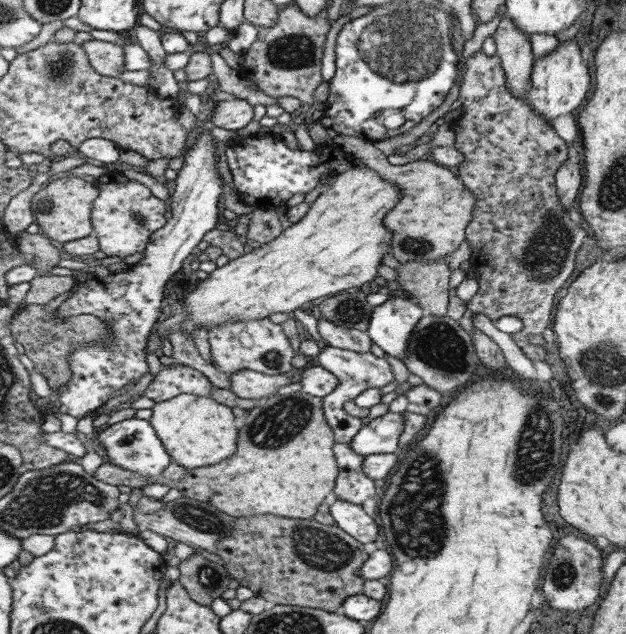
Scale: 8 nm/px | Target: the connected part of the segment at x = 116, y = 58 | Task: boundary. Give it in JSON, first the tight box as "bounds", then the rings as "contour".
{"bounds":[82,40,123,78],"contour":[[[87,40],[82,44],[89,65],[98,73],[117,78],[123,70],[123,51],[112,42]]]}

